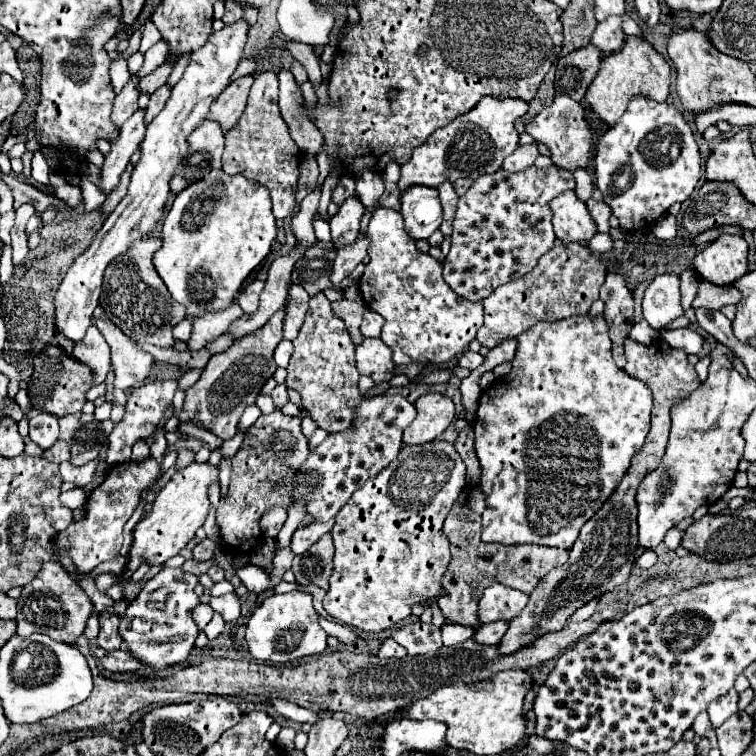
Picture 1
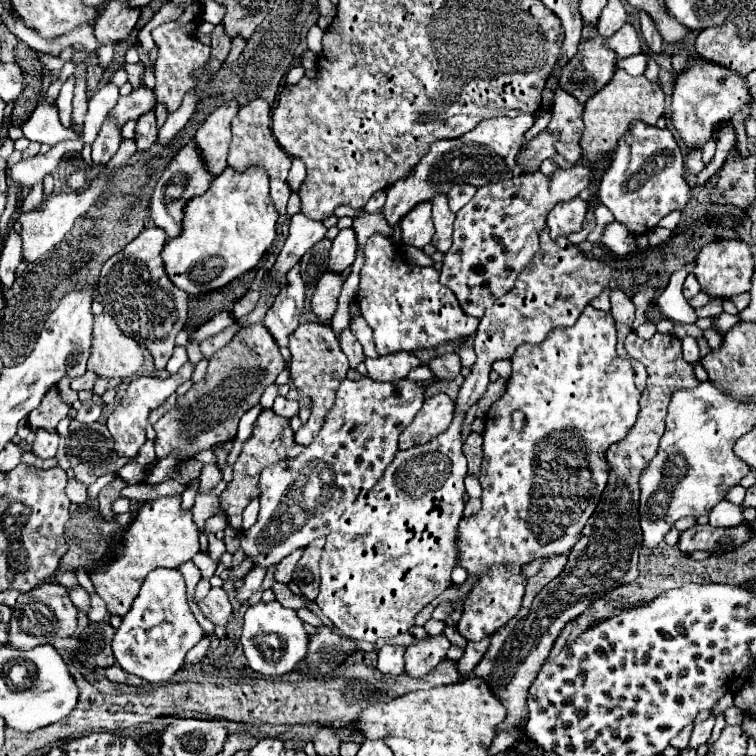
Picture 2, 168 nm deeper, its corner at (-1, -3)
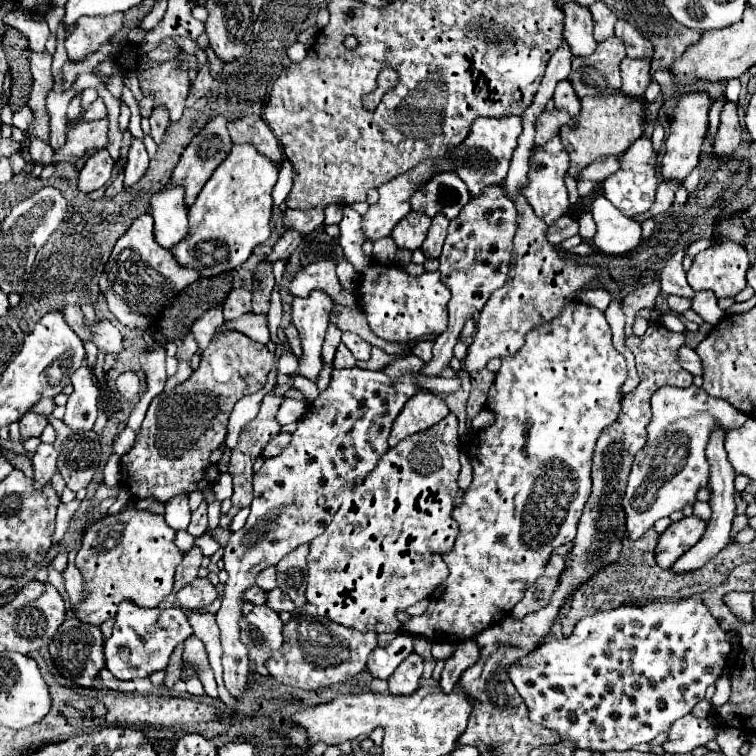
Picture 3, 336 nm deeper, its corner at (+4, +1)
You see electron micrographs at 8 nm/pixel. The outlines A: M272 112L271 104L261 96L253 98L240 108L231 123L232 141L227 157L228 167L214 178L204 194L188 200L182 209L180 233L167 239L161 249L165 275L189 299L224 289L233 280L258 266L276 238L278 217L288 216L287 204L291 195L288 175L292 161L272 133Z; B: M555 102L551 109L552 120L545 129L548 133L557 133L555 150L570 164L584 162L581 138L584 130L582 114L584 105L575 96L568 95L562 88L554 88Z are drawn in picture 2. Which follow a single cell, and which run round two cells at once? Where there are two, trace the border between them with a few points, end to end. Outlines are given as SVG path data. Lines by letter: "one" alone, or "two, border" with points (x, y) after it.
A: two, border (228, 167), (237, 171), (253, 166), (261, 167), (266, 172), (273, 208), (279, 215)
B: one

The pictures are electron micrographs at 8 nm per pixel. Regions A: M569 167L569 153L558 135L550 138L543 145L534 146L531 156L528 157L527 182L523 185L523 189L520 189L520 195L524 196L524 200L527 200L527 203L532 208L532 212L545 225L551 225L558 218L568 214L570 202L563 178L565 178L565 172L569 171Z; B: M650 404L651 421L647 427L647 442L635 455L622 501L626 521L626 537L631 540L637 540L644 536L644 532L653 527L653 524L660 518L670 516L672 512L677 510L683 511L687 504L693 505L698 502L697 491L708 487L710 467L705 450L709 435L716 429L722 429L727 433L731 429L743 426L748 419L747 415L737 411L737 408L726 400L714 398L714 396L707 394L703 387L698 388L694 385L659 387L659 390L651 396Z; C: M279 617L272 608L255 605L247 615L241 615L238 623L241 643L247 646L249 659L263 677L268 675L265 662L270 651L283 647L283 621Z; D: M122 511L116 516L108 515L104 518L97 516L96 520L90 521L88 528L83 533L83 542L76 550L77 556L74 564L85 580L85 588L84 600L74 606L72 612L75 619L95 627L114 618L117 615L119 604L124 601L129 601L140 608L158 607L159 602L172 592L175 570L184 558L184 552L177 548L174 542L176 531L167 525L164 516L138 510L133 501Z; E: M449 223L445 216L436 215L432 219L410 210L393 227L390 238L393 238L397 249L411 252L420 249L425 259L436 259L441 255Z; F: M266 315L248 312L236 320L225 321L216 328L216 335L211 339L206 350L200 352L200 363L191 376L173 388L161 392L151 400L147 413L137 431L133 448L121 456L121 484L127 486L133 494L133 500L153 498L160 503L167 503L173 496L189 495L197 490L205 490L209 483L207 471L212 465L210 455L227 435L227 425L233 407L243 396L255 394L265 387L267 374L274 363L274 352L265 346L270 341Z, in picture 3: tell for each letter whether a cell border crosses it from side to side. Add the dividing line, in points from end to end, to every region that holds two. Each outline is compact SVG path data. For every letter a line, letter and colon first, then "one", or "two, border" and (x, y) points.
A: one
B: one
C: one
D: one
E: two, border (432, 219), (426, 234), (420, 249)
F: two, border (216, 334), (225, 330), (240, 331), (254, 341), (264, 345)

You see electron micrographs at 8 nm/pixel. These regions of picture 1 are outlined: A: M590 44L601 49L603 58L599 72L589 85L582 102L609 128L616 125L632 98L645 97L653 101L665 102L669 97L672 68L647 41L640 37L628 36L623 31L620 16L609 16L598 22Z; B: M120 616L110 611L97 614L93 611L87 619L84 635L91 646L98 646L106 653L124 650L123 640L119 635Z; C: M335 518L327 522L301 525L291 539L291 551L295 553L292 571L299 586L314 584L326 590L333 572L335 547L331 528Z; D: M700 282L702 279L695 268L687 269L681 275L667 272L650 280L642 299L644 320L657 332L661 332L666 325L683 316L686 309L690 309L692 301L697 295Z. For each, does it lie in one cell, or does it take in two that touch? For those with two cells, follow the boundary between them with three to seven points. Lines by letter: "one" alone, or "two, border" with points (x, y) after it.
A: two, border (628, 36), (619, 50), (603, 56)
B: two, border (99, 614), (97, 617), (98, 632), (95, 641), (96, 645)
C: two, border (330, 532), (323, 534), (307, 550), (295, 556)
D: two, border (680, 275), (680, 303), (684, 310)

